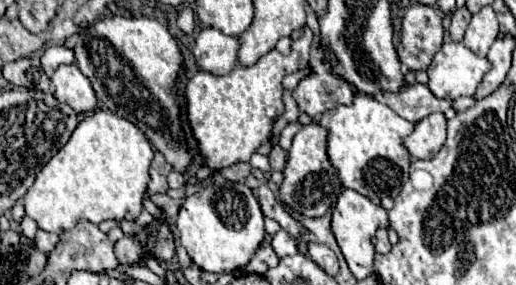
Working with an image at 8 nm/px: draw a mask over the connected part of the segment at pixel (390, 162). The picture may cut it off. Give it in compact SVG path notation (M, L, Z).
M357 94L353 104L337 106L321 114L319 124L327 132L327 156L345 188L367 198L395 198L409 180L411 156L403 146L403 138L413 132L413 124L395 114L389 106L367 94Z

